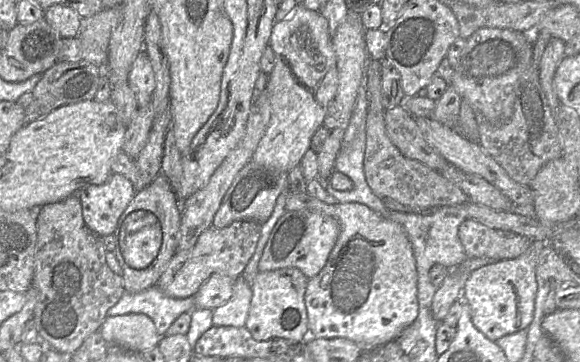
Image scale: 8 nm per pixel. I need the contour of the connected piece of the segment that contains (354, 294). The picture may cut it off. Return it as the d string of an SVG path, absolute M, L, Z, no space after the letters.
M290 192L286 211L309 210L335 218L340 226L338 239L322 270L308 280L305 305L309 337L346 338L364 345L382 345L395 340L418 316L418 274L413 247L403 228L360 203L327 204L308 193Z

